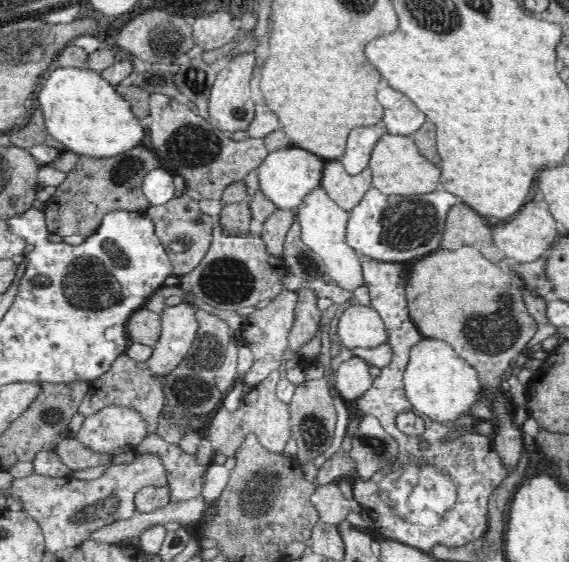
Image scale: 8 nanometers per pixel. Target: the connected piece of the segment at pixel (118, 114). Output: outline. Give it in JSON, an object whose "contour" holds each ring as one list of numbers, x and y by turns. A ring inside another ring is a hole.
{"contour":[[75,66,53,68,43,78,37,92,44,124,55,140,71,154,89,153,89,157,102,157,109,153,129,152,143,145,146,131,134,115,130,104,114,85,109,84,97,71]]}

